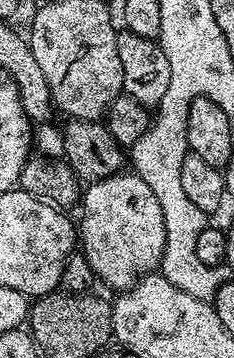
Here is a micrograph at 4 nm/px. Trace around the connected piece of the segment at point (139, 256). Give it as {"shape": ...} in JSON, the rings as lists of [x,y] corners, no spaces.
{"shape":[[[119,172],[110,178],[99,182],[91,182],[85,187],[80,198],[82,210],[82,226],[80,222],[80,253],[92,264],[92,272],[97,281],[107,282],[114,292],[130,289],[140,276],[157,271],[164,256],[164,212],[160,212],[160,203],[152,188],[140,180],[140,176],[133,172]]]}

